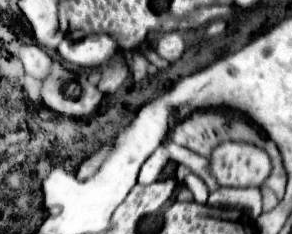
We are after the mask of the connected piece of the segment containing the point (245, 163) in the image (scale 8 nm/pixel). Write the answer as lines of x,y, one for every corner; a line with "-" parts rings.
222,142
208,156
208,172
220,188
260,188
270,170
270,156
248,142

